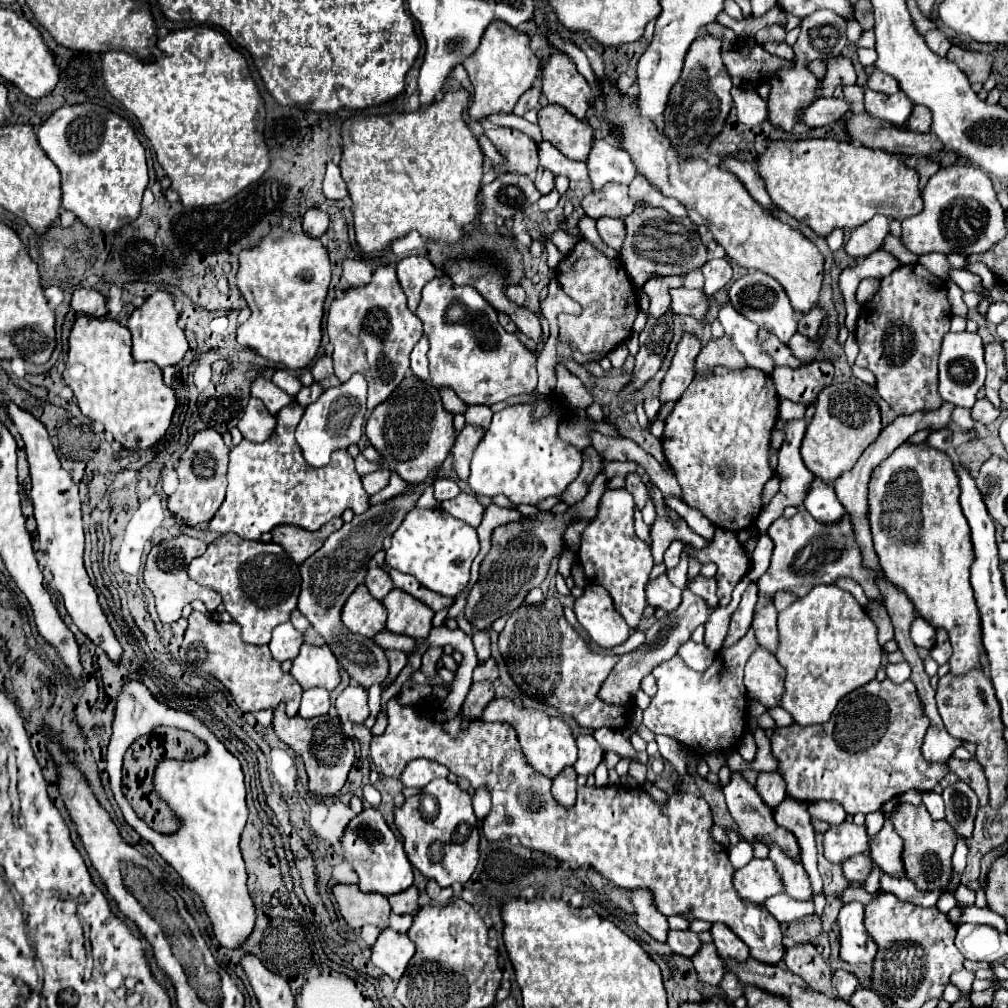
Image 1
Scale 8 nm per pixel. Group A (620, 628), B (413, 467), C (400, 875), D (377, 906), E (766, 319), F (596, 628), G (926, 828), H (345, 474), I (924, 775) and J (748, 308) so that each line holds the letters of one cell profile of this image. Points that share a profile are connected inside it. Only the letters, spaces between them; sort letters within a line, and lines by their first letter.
A F
B
C
D
E J
G
H
I

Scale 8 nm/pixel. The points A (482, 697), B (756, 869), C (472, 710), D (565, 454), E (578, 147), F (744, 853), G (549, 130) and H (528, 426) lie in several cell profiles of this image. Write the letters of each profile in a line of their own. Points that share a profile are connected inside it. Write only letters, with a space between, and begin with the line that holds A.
A C
B
D H
E G
F

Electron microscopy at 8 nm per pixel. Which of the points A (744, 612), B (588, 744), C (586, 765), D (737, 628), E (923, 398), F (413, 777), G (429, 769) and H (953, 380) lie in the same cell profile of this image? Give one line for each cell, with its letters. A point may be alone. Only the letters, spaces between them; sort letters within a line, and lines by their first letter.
A D
B C
E
F G
H

